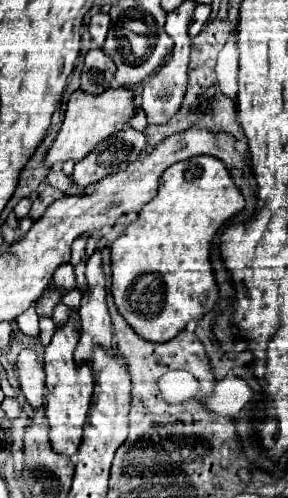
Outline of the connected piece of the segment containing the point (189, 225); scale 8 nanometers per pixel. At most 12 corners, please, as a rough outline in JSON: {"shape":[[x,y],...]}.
{"shape":[[171,165],[111,245],[111,295],[155,343],[217,301],[209,249],[245,201]]}

